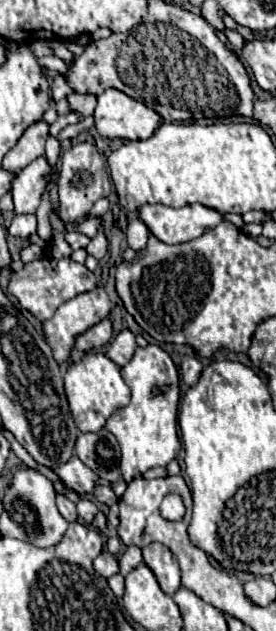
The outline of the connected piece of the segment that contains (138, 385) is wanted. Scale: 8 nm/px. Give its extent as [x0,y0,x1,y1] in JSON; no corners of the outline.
[107,345,181,481]

